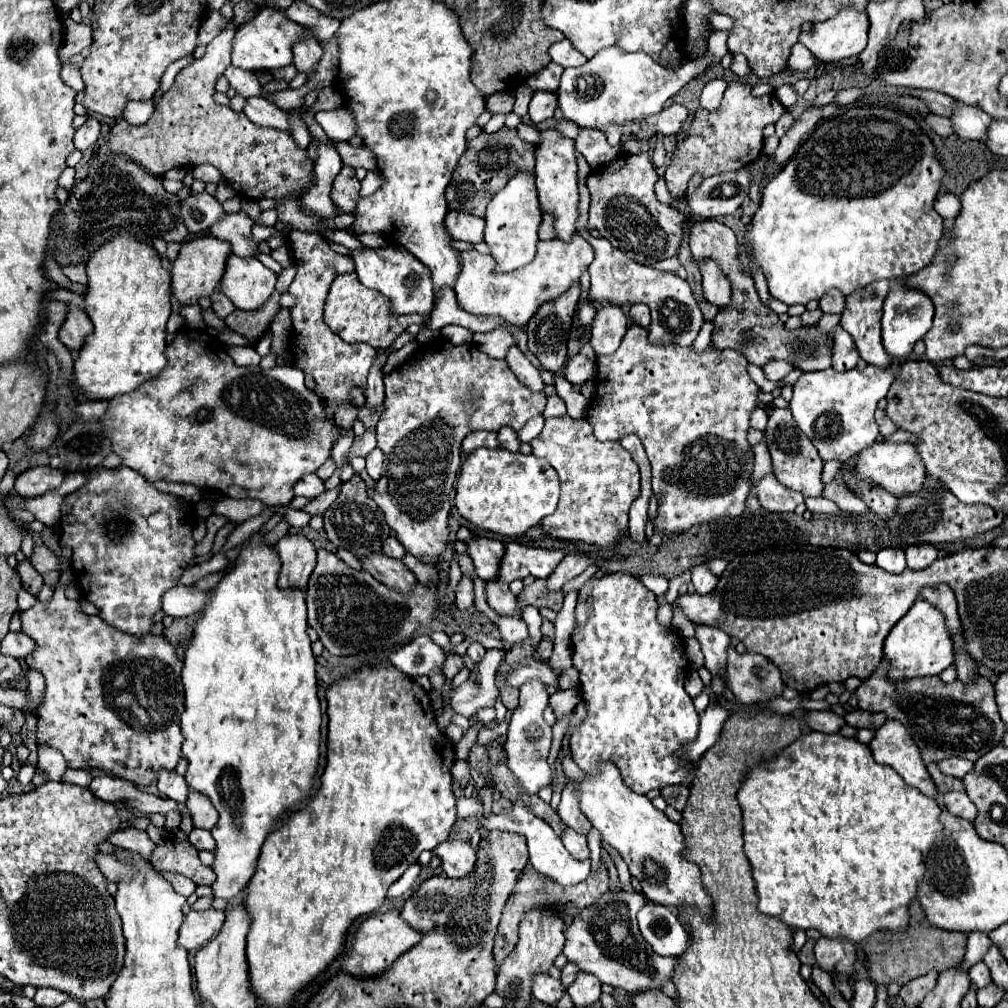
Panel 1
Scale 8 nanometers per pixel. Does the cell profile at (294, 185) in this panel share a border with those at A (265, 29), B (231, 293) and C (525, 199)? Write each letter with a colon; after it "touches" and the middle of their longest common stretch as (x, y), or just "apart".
A: touches (231, 44)
B: apart
C: apart

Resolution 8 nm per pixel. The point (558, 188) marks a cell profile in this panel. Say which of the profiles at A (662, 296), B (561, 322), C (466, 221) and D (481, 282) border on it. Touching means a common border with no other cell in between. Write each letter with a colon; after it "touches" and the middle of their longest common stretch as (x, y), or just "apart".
A: touches (577, 208)
B: apart
C: apart
D: touches (564, 239)

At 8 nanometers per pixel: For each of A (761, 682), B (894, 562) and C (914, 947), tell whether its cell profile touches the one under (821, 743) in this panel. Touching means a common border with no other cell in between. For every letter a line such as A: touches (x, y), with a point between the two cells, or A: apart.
A: apart
B: apart
C: touches (889, 930)

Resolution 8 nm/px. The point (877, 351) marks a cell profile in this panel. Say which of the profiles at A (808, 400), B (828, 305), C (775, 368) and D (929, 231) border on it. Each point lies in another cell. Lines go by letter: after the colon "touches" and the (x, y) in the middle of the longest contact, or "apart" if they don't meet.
A: touches (880, 367)
B: touches (845, 305)
C: apart
D: touches (868, 285)

